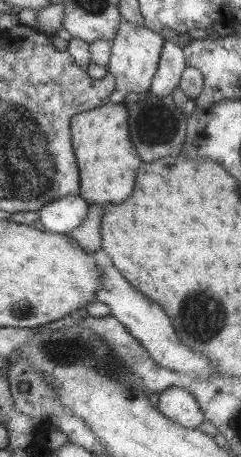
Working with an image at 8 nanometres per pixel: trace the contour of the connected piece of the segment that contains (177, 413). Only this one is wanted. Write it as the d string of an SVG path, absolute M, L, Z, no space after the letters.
M168 387L162 391L157 405L160 413L182 427L198 428L205 420L196 397L184 387Z

